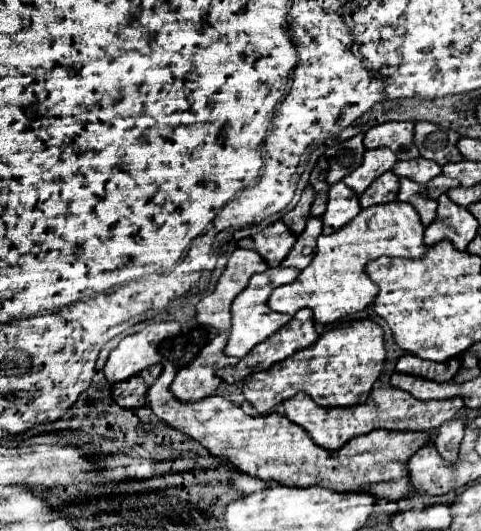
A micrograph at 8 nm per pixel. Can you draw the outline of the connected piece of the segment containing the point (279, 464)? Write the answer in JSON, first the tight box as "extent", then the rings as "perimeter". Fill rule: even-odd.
{"extent":[148,363,428,501],"perimeter":[[[164,363],[164,369],[156,383],[148,389],[150,409],[158,419],[170,427],[186,433],[188,437],[200,441],[214,457],[230,461],[238,471],[272,479],[280,485],[320,485],[334,487],[336,491],[364,491],[376,497],[388,497],[398,501],[406,497],[412,487],[406,475],[406,463],[414,455],[416,447],[428,443],[428,435],[414,435],[410,431],[372,431],[370,435],[360,435],[346,443],[342,451],[322,451],[308,435],[285,416],[272,413],[266,417],[250,417],[244,411],[220,395],[210,395],[198,403],[180,403],[170,391],[176,367]]]}

